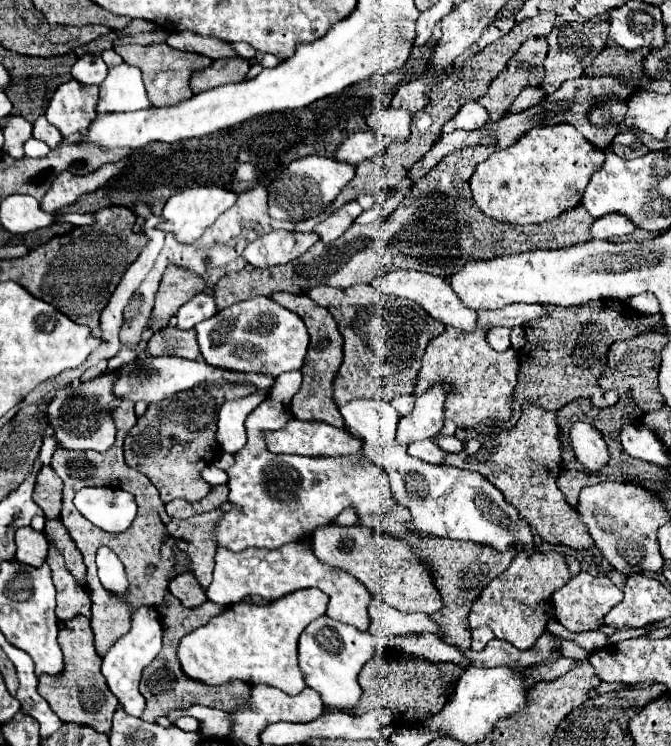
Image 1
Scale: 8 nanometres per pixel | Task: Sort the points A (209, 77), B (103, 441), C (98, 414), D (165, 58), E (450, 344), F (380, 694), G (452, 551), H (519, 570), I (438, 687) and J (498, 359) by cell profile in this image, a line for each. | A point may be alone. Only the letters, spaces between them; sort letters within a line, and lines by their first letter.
A
B C
D
E J
F I
G
H

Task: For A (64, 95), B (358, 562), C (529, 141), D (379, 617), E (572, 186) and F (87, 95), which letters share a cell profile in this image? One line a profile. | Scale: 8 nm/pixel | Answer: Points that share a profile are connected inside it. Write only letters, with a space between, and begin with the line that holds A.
A F
B
C E
D

